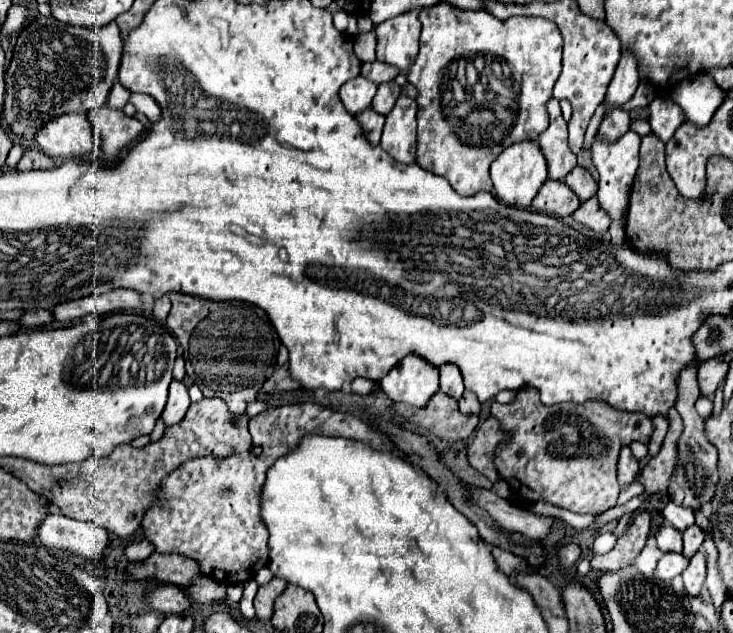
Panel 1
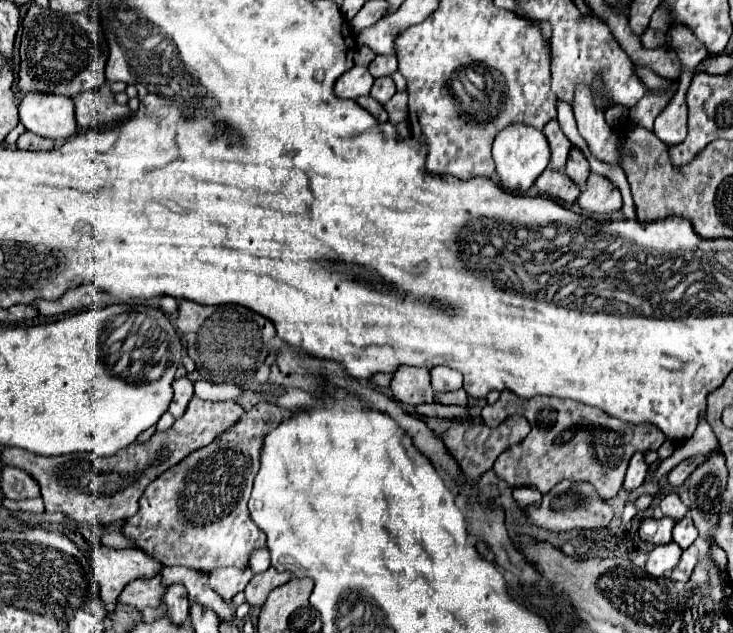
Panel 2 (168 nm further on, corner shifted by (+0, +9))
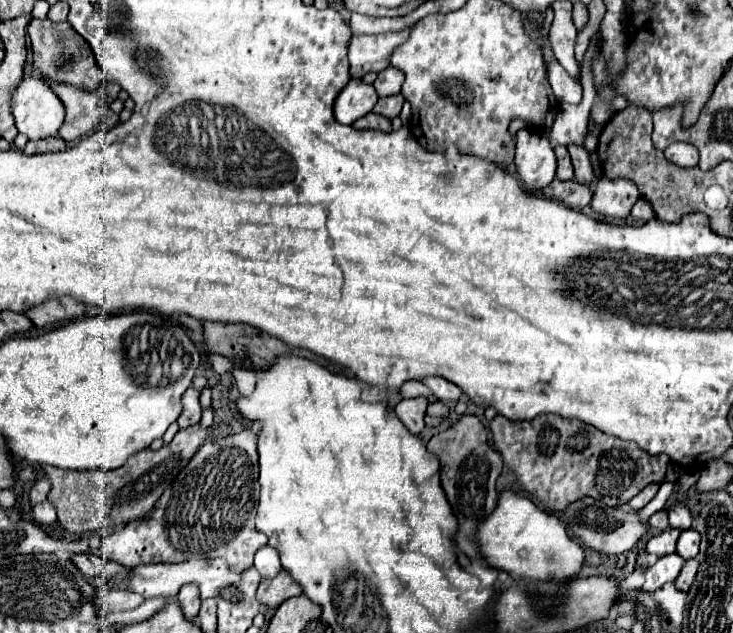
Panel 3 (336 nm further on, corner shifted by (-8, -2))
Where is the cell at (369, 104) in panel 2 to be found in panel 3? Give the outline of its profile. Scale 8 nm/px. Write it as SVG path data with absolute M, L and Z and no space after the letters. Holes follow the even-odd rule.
M369 113L369 115L361 117L361 119L357 119L357 121L353 123L353 127L355 127L355 129L379 129L379 131L389 133L389 131L391 131L391 121L389 121L387 117L383 117L383 115Z

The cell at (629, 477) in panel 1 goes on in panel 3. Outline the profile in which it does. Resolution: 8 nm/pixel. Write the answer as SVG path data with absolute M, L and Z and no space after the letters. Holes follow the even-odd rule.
M649 483L647 487L643 487L643 489L629 501L629 505L631 505L633 509L641 509L641 507L645 507L645 505L657 495L659 485L661 485L661 483Z

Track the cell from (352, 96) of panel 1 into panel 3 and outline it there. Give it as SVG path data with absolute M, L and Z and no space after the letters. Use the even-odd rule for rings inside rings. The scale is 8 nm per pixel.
M351 79L351 83L347 83L347 87L335 99L335 119L339 123L351 125L359 117L373 111L377 99L379 95L369 83L361 79Z

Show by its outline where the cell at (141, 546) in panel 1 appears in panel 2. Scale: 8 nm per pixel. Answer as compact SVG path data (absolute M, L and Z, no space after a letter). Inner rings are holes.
M111 530L111 532L103 534L99 540L101 540L101 544L111 546L111 548L131 548L131 540L127 540L127 538L125 538L121 532L117 532L117 530Z

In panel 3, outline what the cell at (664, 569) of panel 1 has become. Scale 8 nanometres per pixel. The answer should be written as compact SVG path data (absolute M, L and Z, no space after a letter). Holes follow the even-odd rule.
M677 553L657 559L657 563L651 565L645 571L645 585L643 585L643 589L645 591L657 591L667 581L675 581L683 565L685 565L685 559L681 559L681 555L677 555Z

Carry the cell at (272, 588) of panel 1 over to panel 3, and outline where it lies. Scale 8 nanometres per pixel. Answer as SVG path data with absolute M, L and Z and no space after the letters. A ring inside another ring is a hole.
M281 571L277 577L261 581L257 589L257 601L269 609L277 609L285 599L301 593L301 585L295 583L287 571Z

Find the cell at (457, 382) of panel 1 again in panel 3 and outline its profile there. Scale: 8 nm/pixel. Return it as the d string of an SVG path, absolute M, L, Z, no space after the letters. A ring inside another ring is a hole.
M425 377L425 379L421 379L431 391L433 391L433 395L439 399L439 401L443 401L443 403L457 403L459 401L459 397L463 395L463 391L455 385L455 383L451 383L451 381L447 381L447 379L443 379L443 377Z

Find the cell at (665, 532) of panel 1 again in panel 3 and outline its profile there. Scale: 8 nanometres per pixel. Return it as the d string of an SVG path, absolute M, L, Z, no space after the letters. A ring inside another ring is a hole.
M667 527L665 531L653 535L653 537L647 541L647 553L653 553L653 555L657 555L657 557L675 553L675 545L677 545L679 533L681 533L679 529Z

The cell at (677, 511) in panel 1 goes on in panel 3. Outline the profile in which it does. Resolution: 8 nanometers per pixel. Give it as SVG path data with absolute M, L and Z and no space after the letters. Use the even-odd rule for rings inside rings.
M675 505L669 509L669 525L675 529L689 529L691 527L691 513L685 505Z

